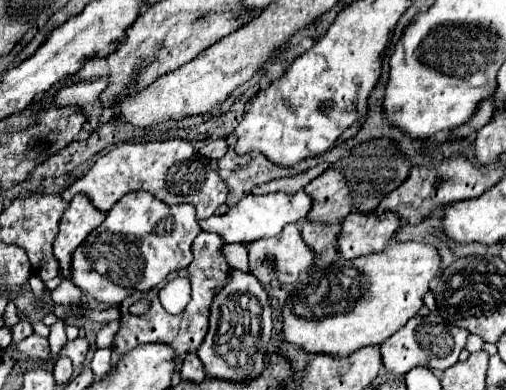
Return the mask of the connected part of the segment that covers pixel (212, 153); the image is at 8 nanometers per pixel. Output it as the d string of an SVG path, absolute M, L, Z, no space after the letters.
M215 139L209 145L205 145L199 153L209 159L221 159L227 153L227 143L225 143L225 139Z

